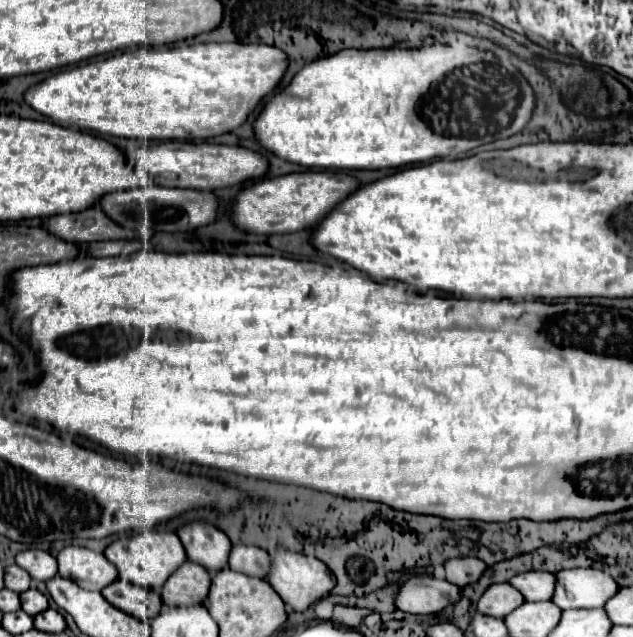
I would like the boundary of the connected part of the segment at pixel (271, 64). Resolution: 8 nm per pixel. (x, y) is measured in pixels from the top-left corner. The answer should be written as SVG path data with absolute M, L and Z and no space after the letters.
M192 44L192 46L182 46L182 48L170 48L170 46L162 46L162 48L138 48L138 50L130 50L130 52L122 52L122 54L114 54L110 58L104 58L100 62L92 62L92 64L84 64L78 66L74 70L66 70L66 72L58 72L54 76L50 76L48 80L40 82L38 86L32 86L26 92L26 102L38 110L40 114L52 118L54 122L62 124L62 126L70 126L76 130L90 130L90 132L98 132L98 134L108 134L108 136L122 136L122 138L140 138L140 140L208 140L226 132L236 130L238 126L242 126L246 122L246 118L252 114L252 110L260 104L260 100L270 94L280 80L286 74L286 66L290 64L288 56L284 50L276 48L276 46L266 46L266 44Z

